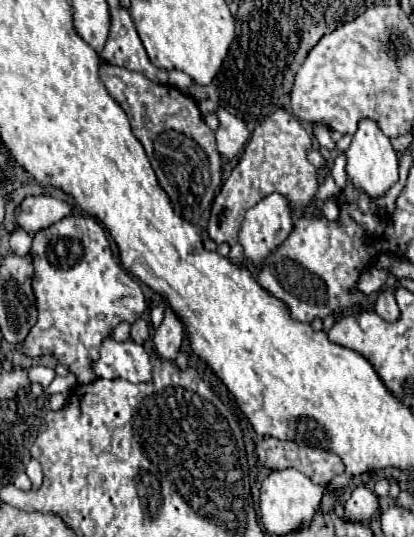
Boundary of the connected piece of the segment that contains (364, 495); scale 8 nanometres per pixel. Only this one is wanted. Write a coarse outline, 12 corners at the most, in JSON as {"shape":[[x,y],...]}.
{"shape":[[365,485],[353,489],[345,501],[349,521],[371,521],[377,495]]}

